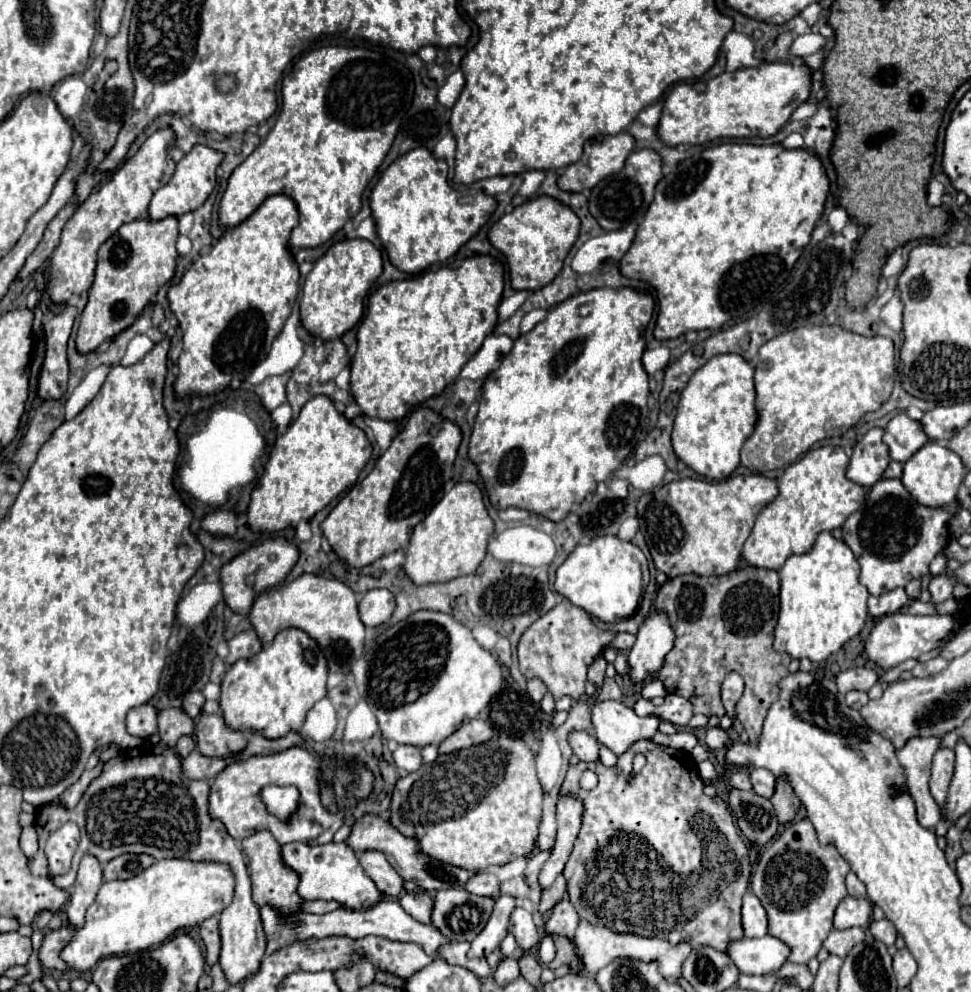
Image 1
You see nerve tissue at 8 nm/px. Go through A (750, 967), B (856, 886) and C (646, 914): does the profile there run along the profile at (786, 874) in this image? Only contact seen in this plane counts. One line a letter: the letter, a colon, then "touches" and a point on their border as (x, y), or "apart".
A: touches (783, 943)
B: touches (845, 883)
C: touches (750, 878)

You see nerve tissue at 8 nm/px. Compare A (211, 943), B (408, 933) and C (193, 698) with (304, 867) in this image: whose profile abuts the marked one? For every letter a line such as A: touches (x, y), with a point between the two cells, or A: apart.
A: apart
B: touches (361, 909)
C: apart

